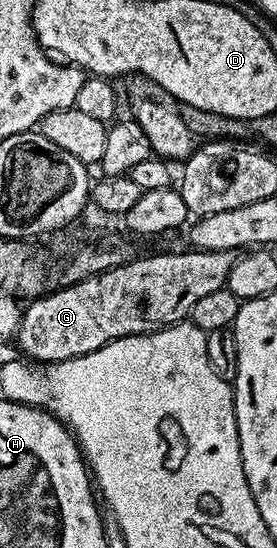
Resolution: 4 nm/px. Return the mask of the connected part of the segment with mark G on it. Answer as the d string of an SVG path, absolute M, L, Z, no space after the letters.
M166 251L163 255L146 255L143 259L131 258L119 267L88 277L79 283L68 283L49 293L31 298L25 304L16 334L18 347L27 360L38 365L68 361L116 341L120 337L147 335L161 327L181 324L189 316L192 305L207 293L226 286L236 255L234 251Z

